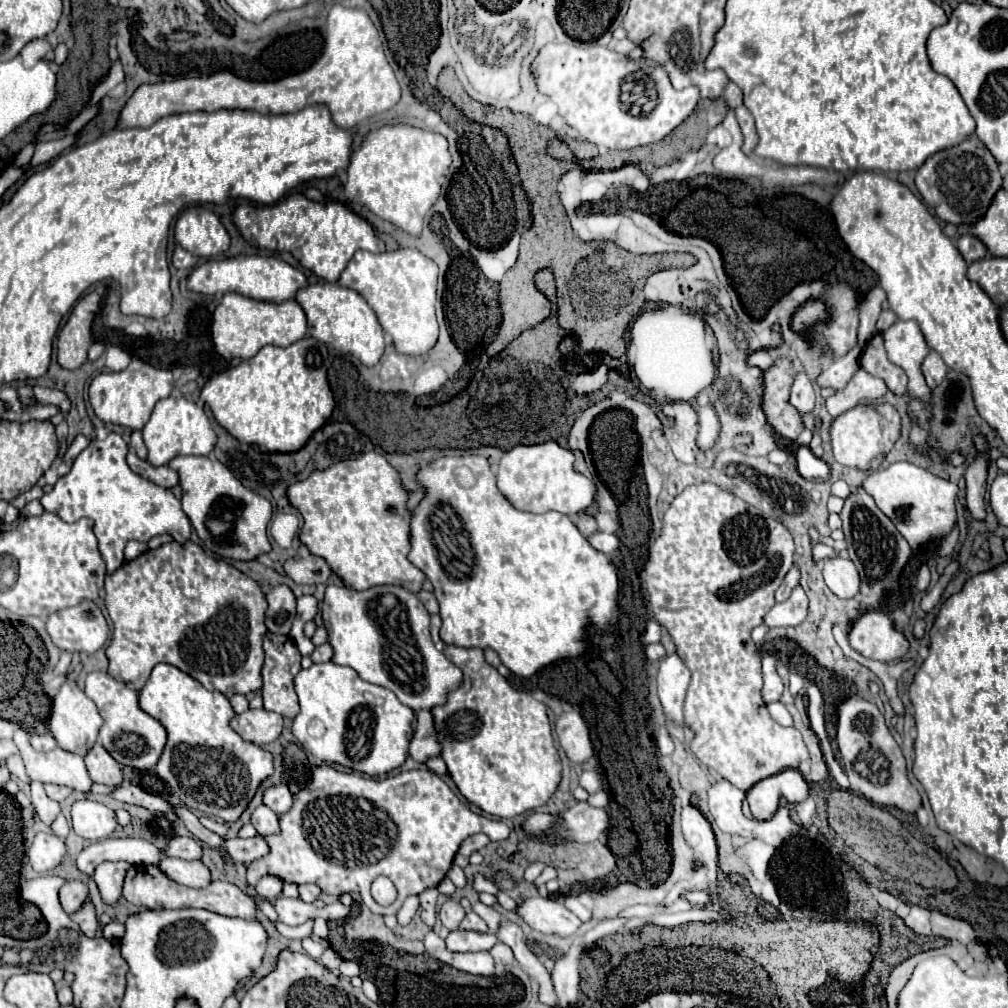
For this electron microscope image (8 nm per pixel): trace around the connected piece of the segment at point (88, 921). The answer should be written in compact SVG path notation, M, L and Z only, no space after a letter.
M85 902L83 908L71 916L71 920L79 924L79 928L83 930L83 934L85 934L87 938L95 938L95 936L97 936L99 922L97 922L97 918L95 918L95 908L93 908L91 902Z

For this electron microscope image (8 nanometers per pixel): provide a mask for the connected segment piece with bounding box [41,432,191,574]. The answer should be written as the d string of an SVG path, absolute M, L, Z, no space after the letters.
M111 432L105 440L91 440L73 462L71 472L61 476L53 490L41 498L43 508L61 516L65 522L75 522L79 518L95 522L93 530L103 560L107 562L107 574L113 574L123 564L123 548L129 540L149 542L153 536L169 534L175 542L185 544L191 536L191 522L181 510L181 502L171 490L135 474L127 466L125 456L127 442L117 432Z

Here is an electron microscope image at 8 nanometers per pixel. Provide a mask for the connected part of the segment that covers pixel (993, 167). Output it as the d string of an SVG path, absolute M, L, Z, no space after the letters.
M971 136L969 140L933 154L915 176L917 190L921 192L923 200L935 210L935 214L953 226L973 226L983 218L983 214L989 210L997 190L1003 184L1003 178L999 174L997 162L993 154L983 146L983 142L977 136Z

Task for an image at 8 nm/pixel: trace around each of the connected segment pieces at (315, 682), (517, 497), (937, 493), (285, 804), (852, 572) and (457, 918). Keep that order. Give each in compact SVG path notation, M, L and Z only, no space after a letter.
M325 662L301 670L295 676L295 692L301 712L293 720L293 736L315 758L367 776L383 776L405 762L415 714L391 690L363 682L347 666Z
M545 442L535 446L515 446L499 462L497 486L501 494L523 512L543 514L557 510L563 514L577 514L593 504L595 486L593 482L573 470L575 456L571 450L561 448L557 442Z
M895 462L885 468L879 468L877 472L865 478L863 488L875 498L879 510L891 518L895 528L903 534L903 538L911 544L913 550L923 544L929 544L931 540L943 540L957 524L955 498L959 490L958 485L943 480L911 462Z
M279 784L279 786L275 786L275 788L265 790L263 802L265 802L265 806L269 806L273 812L285 814L285 812L291 810L291 806L293 806L293 794L289 792L289 788L287 788L285 784Z
M829 558L823 566L825 584L839 598L855 598L859 594L859 574L849 558Z
M449 898L443 902L443 906L439 910L439 918L447 930L457 930L459 922L465 918L465 910L461 908L461 904L457 900Z

